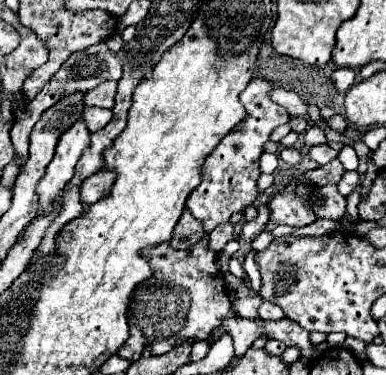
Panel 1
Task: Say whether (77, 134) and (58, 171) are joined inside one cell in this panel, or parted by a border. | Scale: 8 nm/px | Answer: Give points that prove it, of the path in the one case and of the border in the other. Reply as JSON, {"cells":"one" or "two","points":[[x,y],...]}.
{"cells":"one","points":[[64,167]]}

